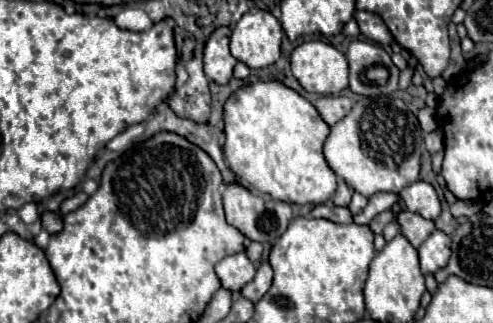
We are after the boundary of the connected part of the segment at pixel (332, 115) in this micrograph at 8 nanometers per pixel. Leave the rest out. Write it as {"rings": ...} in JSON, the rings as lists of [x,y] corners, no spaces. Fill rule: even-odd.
{"rings":[[[319,97],[313,105],[329,127],[351,111],[351,99],[347,97]]]}

